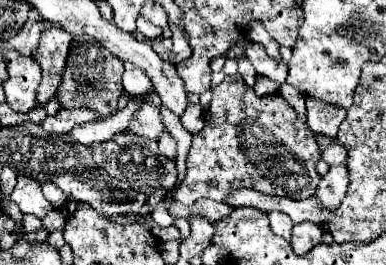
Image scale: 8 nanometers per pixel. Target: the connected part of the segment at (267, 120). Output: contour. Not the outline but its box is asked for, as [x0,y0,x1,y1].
[173,77,321,205]

